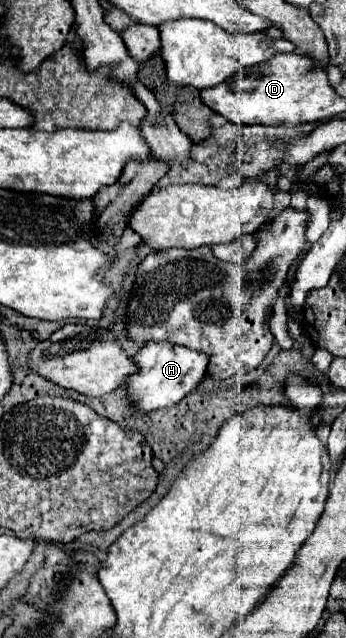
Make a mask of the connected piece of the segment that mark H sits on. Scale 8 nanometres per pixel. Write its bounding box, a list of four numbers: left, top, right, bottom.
[127,342,209,412]

